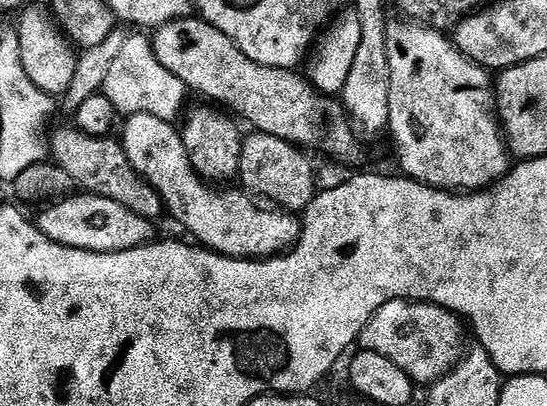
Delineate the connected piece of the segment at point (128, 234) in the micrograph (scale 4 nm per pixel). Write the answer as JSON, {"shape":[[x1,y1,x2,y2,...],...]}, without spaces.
{"shape":[[78,192,47,205,45,209,47,210,36,218,38,230,44,232,48,240,64,244,68,248,111,254,145,246,156,238,155,223,151,219,136,216,136,212,128,212,124,204,116,204,116,200,108,200,104,196]]}

